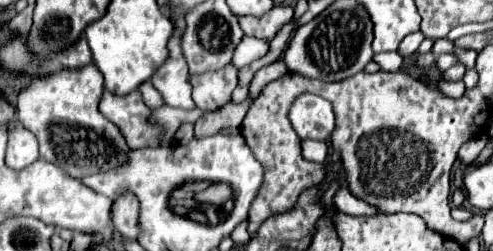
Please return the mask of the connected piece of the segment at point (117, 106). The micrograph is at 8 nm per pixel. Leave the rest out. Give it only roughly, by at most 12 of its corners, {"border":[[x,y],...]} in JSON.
{"border":[[103,91],[99,111],[117,125],[129,149],[157,147],[141,93]]}

